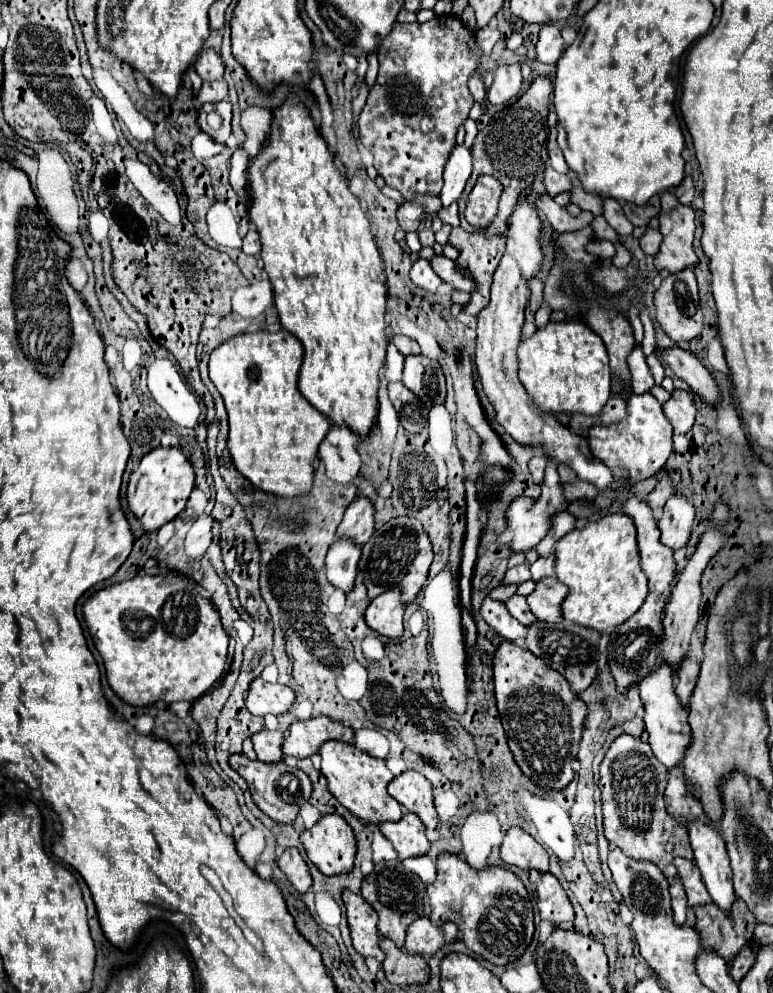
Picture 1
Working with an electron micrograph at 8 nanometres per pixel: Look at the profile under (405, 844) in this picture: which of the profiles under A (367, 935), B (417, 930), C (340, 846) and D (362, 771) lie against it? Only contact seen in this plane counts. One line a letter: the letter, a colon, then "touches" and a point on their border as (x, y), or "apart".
A: apart
B: apart
C: apart
D: touches (392, 821)

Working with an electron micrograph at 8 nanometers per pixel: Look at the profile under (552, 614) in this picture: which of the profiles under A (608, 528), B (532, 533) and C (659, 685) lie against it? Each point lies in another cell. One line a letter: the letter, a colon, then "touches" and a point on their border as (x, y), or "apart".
A: touches (565, 596)
B: apart
C: apart

